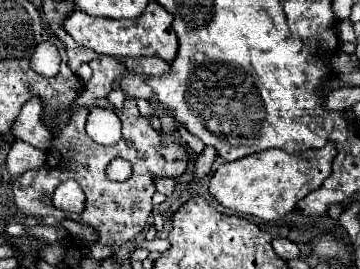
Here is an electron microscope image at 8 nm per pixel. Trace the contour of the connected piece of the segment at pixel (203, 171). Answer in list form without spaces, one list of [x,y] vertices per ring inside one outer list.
[[[205,149],[205,153],[201,153],[195,161],[195,167],[193,167],[193,175],[197,181],[201,181],[213,167],[213,161],[215,161],[215,153],[213,149]]]

